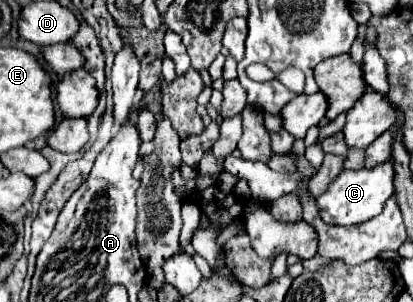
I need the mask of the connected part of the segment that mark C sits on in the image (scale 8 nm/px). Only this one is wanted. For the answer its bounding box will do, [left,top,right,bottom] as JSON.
[316,161,394,225]

